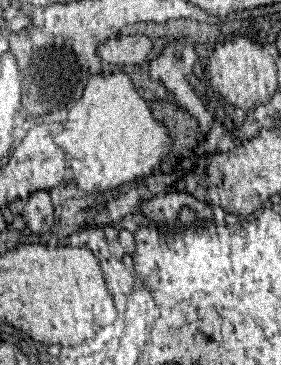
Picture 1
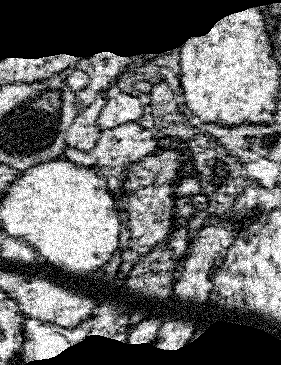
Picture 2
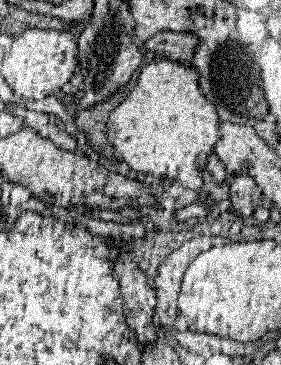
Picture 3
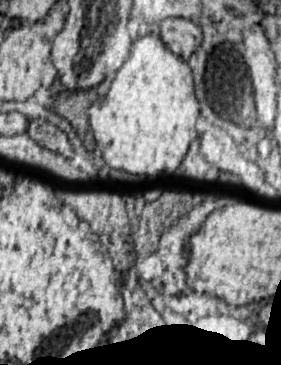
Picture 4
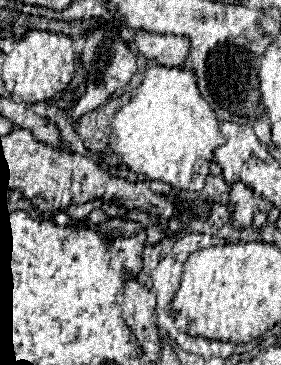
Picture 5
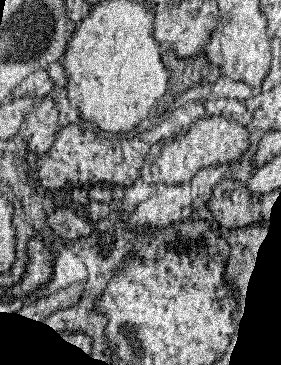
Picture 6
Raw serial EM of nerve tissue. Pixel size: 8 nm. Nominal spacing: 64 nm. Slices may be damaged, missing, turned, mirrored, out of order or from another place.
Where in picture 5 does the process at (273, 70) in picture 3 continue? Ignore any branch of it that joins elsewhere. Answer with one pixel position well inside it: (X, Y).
(280, 82)

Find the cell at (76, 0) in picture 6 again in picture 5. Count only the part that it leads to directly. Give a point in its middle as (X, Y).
(169, 51)

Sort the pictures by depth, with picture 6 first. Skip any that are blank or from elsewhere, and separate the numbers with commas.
6, 2, 4, 3, 5, 1

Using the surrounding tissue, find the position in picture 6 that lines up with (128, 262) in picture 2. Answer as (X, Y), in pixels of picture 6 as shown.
(145, 143)

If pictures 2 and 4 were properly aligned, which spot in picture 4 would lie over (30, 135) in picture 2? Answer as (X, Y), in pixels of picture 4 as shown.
(225, 86)

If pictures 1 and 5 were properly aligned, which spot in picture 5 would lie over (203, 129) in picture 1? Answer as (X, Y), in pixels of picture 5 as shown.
(77, 129)

